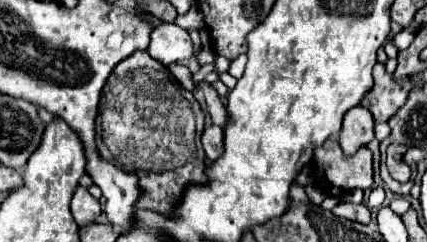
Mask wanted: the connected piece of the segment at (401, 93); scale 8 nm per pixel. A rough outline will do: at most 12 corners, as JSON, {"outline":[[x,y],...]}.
{"outline":[[384,64],[372,70],[374,88],[362,100],[376,122],[404,104],[410,82],[396,84]]}

